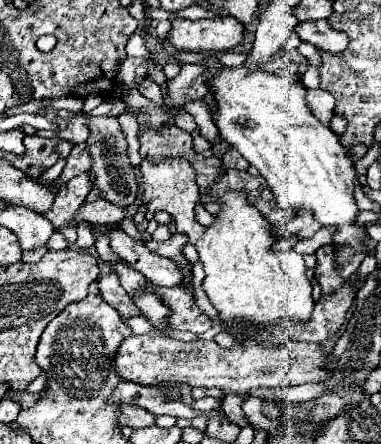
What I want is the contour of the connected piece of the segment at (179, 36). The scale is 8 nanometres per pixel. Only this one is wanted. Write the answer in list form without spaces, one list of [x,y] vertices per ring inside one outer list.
[[[207,18],[207,20],[171,20],[167,40],[177,50],[193,52],[227,52],[243,40],[243,24],[237,18]]]

